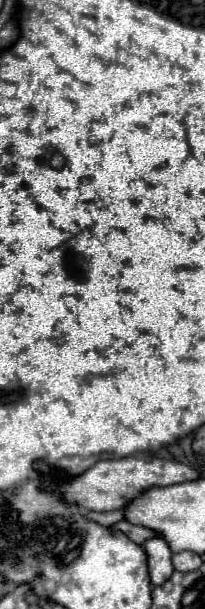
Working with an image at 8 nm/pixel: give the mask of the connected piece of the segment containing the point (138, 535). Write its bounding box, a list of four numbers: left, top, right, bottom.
[111,520,155,544]

